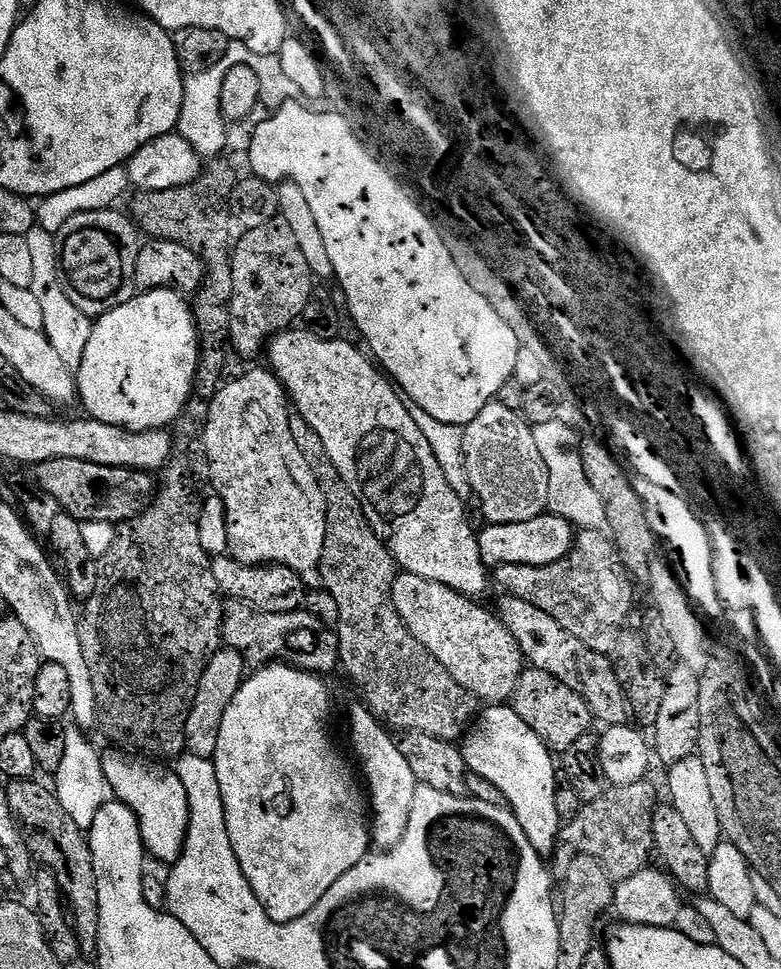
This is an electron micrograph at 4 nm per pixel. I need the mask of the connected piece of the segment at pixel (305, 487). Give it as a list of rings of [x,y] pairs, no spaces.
[[[267,367],[256,368],[237,380],[232,380],[223,385],[217,391],[216,397],[208,405],[208,421],[202,433],[202,444],[204,440],[204,452],[208,455],[208,476],[212,479],[212,488],[220,495],[220,504],[224,507],[224,524],[228,527],[228,548],[232,559],[243,564],[281,564],[290,570],[301,574],[308,574],[308,571],[319,569],[322,550],[326,542],[326,498],[322,498],[322,490],[306,463],[302,458],[302,450],[298,450],[298,442],[294,442],[294,434],[290,434],[290,418],[293,413],[290,411],[290,397],[284,391],[284,386],[276,376],[275,372]]]

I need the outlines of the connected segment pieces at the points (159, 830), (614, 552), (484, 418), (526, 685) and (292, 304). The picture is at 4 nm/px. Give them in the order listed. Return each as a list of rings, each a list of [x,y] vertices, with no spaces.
[[[116,746],[100,752],[104,781],[111,795],[126,805],[138,818],[144,851],[165,866],[176,863],[188,833],[188,799],[182,778],[167,763],[144,754],[129,754]]]
[[[581,531],[575,537],[572,550],[558,562],[546,566],[526,566],[525,564],[502,564],[495,569],[494,580],[504,587],[503,591],[510,596],[522,598],[522,602],[530,602],[530,606],[538,606],[545,614],[550,614],[562,630],[570,630],[578,642],[586,642],[590,650],[608,656],[614,650],[614,642],[618,634],[625,631],[628,615],[632,612],[632,585],[634,580],[629,575],[620,551],[611,539],[602,532]]]
[[[498,402],[484,407],[478,418],[471,420],[464,428],[464,465],[470,478],[472,496],[480,499],[480,508],[484,511],[488,524],[517,524],[530,522],[530,518],[545,515],[547,509],[547,490],[549,476],[538,454],[537,443],[532,433],[533,425],[524,419],[520,412],[510,410]]]
[[[531,666],[521,672],[510,706],[518,718],[522,718],[522,722],[526,722],[526,726],[530,726],[530,730],[534,730],[544,745],[556,754],[562,754],[574,746],[574,742],[578,742],[578,738],[582,738],[582,734],[590,731],[594,724],[593,714],[581,696],[574,694],[570,686],[558,682],[558,678]]]
[[[275,216],[266,226],[247,229],[244,237],[235,241],[232,253],[232,301],[230,310],[230,322],[228,323],[227,343],[240,356],[256,356],[265,351],[266,345],[272,337],[280,332],[289,331],[295,320],[299,321],[304,315],[306,306],[312,301],[312,289],[314,277],[310,265],[298,250],[298,242],[290,226],[281,216]]]

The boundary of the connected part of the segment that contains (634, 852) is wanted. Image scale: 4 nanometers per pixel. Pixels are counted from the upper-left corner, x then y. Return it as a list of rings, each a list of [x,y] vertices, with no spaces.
[[[644,780],[627,784],[621,788],[609,787],[594,802],[584,804],[577,816],[561,827],[554,860],[557,860],[560,866],[567,866],[576,856],[598,858],[598,862],[602,862],[604,869],[612,875],[613,881],[619,882],[630,878],[630,874],[636,874],[649,867],[651,860],[648,859],[653,859],[656,843],[652,830],[652,815],[657,803],[658,797],[656,797],[655,790]]]

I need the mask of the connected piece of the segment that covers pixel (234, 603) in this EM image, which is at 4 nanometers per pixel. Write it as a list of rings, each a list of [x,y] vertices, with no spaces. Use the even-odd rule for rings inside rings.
[[[225,599],[222,640],[227,647],[241,653],[248,666],[283,662],[291,668],[327,677],[328,672],[334,671],[340,664],[340,637],[329,625],[318,622],[314,614],[303,610],[274,614],[263,612],[241,600]]]

